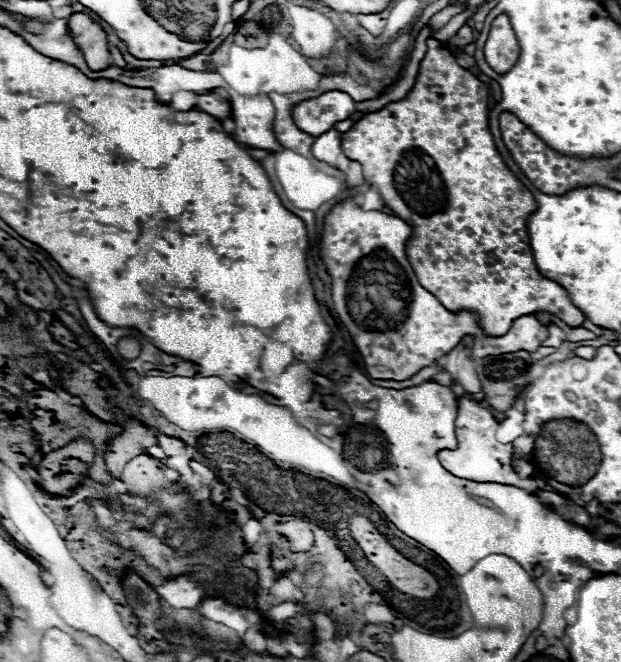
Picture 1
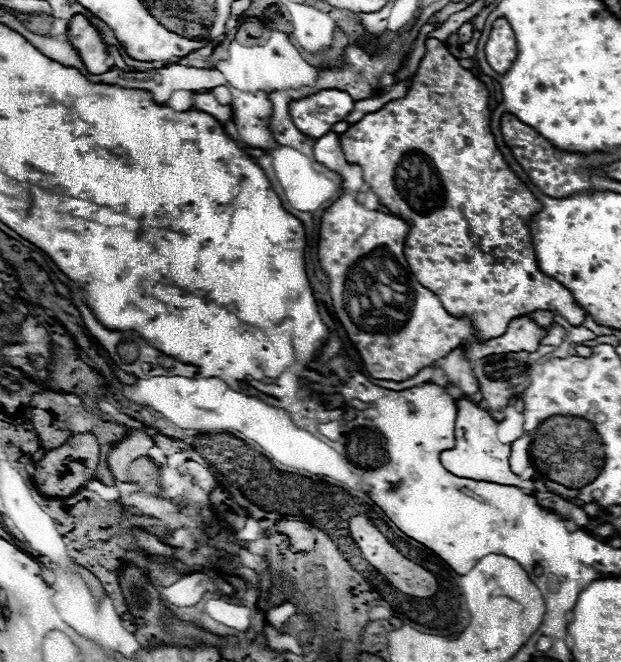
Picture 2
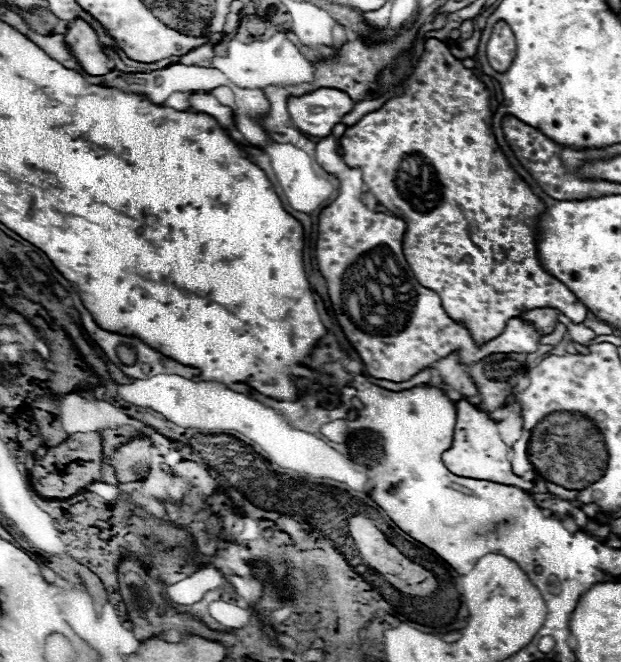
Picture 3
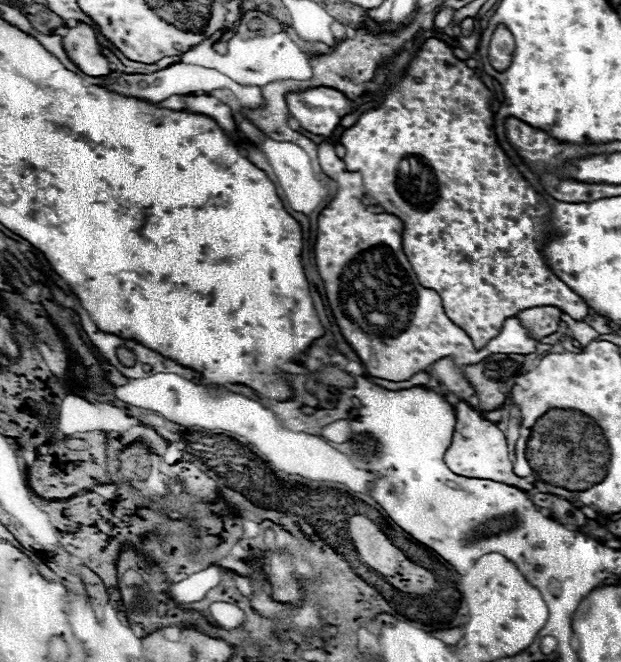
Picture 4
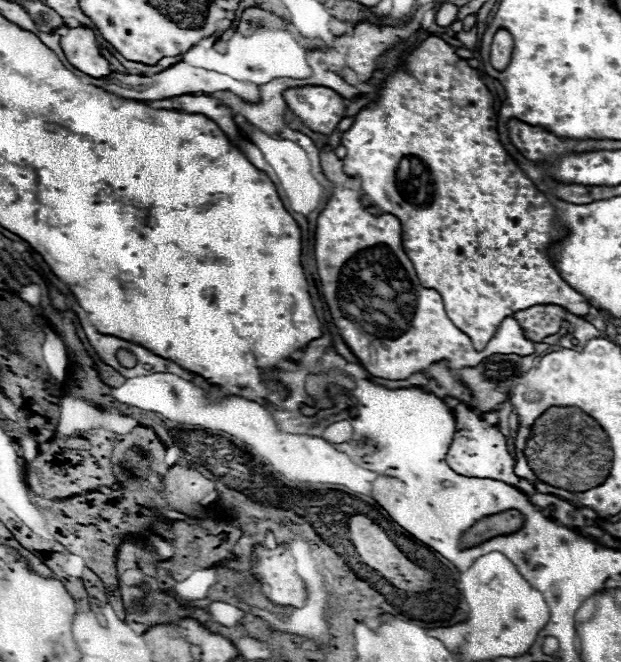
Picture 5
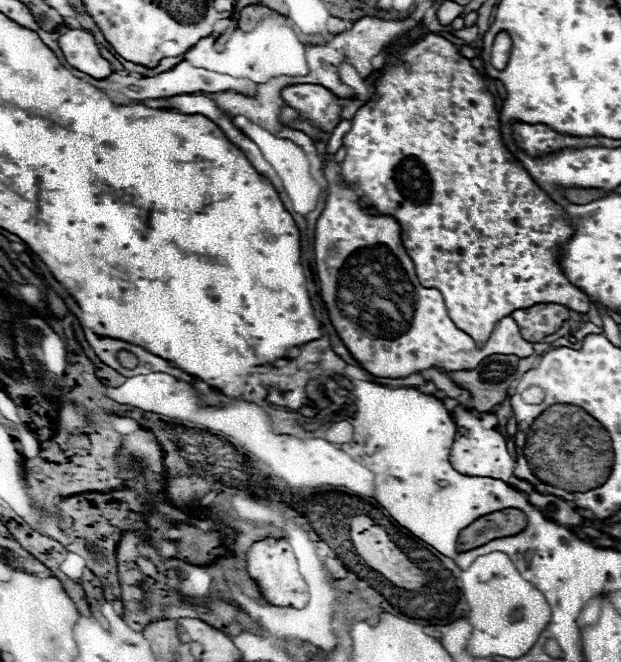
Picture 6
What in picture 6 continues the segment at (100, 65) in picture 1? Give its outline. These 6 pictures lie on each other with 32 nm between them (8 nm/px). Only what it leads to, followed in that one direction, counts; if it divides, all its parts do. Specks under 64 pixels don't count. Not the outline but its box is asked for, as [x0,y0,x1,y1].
[58,30,112,80]

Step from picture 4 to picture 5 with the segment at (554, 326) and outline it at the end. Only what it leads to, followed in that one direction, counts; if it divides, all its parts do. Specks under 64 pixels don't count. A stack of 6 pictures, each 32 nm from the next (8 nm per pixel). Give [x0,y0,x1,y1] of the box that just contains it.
[512,304,566,342]

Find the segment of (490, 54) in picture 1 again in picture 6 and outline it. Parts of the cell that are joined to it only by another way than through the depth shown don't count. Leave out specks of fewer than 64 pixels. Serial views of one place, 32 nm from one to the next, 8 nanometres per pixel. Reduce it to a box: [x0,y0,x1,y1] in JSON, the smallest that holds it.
[492,32,512,70]

